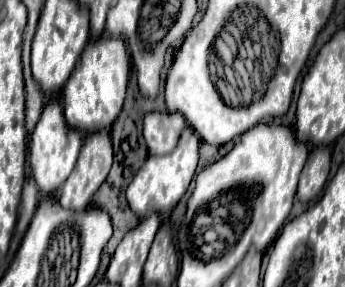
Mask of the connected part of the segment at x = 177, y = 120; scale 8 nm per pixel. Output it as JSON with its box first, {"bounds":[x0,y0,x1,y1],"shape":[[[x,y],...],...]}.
{"bounds":[144,113,186,155],"shape":[[[148,113],[144,117],[144,139],[152,155],[170,153],[186,129],[186,121],[180,113]]]}

